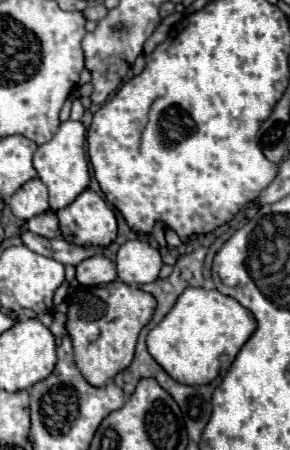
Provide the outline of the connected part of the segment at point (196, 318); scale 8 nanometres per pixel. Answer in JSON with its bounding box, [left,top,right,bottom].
[146,287,254,385]

